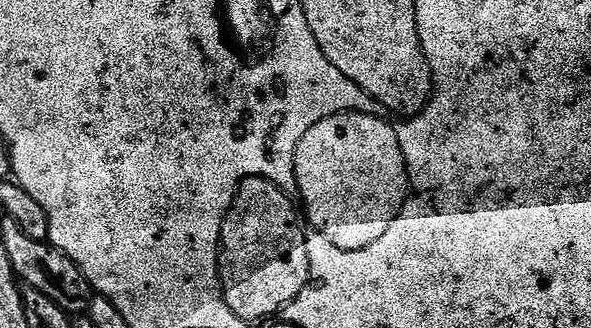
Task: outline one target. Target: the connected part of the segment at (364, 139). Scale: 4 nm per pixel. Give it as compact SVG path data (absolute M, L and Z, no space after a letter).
M346 111L340 115L330 115L305 133L295 147L295 183L299 186L302 210L308 224L312 223L318 234L324 235L337 249L360 251L377 237L385 234L385 229L399 216L399 210L409 198L407 162L401 149L399 132L383 119L367 111Z

